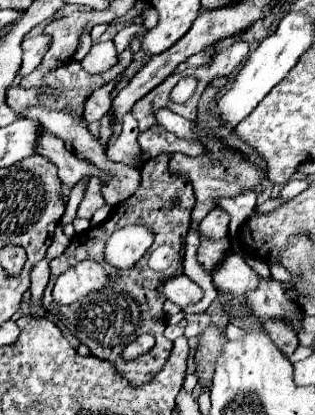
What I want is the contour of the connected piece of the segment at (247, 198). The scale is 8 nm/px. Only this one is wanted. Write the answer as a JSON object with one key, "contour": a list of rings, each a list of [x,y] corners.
{"contour":[[[247,191],[235,199],[221,199],[219,201],[219,207],[227,209],[231,213],[231,223],[229,223],[229,233],[233,237],[239,235],[239,229],[241,225],[253,215],[255,211],[255,193],[253,191]]]}

